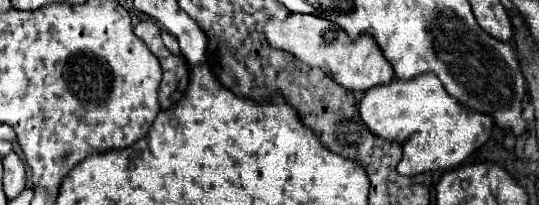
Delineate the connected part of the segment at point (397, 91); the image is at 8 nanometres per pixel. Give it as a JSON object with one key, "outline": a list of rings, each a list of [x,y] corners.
{"outline":[[[433,73],[417,75],[409,81],[393,79],[387,85],[369,89],[359,103],[359,113],[375,135],[403,143],[403,161],[397,165],[401,175],[453,169],[477,151],[495,129],[495,121],[489,115],[453,99]]]}

